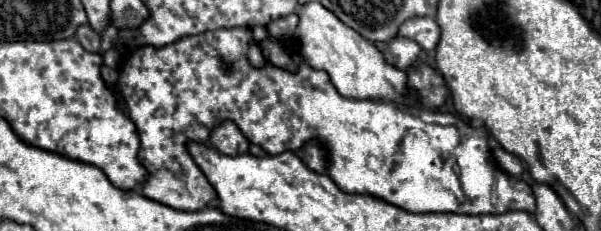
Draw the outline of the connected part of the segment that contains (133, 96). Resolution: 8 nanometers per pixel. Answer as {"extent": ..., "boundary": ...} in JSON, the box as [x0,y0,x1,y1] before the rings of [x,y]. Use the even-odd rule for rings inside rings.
{"extent":[118,28,536,214],"boundary":[[[222,28],[222,30],[214,30],[214,32],[204,32],[204,34],[198,34],[198,36],[188,36],[188,38],[182,38],[174,44],[168,44],[164,48],[152,48],[152,46],[142,46],[142,48],[136,48],[128,58],[126,62],[122,64],[120,68],[120,80],[118,80],[118,88],[126,100],[126,106],[128,106],[128,114],[130,118],[134,120],[136,128],[138,128],[138,134],[140,134],[140,162],[148,168],[150,176],[142,188],[142,194],[148,198],[148,200],[156,200],[164,206],[170,206],[174,210],[186,210],[186,212],[192,212],[192,210],[200,210],[208,204],[212,204],[216,200],[216,192],[214,188],[208,184],[206,176],[200,172],[200,168],[196,168],[190,152],[186,150],[186,144],[190,140],[196,140],[196,142],[208,142],[208,136],[210,136],[210,130],[220,124],[222,120],[232,120],[240,130],[242,134],[252,142],[252,144],[258,144],[262,146],[268,154],[280,154],[284,150],[298,150],[304,146],[304,142],[312,140],[312,138],[318,138],[324,148],[328,150],[328,174],[332,176],[332,180],[336,180],[336,184],[340,186],[340,190],[344,192],[350,192],[350,194],[364,194],[364,196],[376,196],[388,204],[396,204],[398,208],[404,208],[408,212],[460,212],[460,214],[504,214],[504,212],[510,212],[510,210],[524,210],[524,212],[534,212],[536,210],[536,200],[534,200],[534,192],[532,188],[524,182],[524,180],[516,180],[514,176],[506,174],[494,160],[490,148],[488,148],[488,130],[482,126],[482,128],[472,128],[470,124],[466,124],[462,118],[450,114],[450,112],[424,112],[424,108],[420,106],[406,106],[406,104],[398,104],[398,102],[384,102],[384,100],[350,100],[350,98],[344,98],[336,92],[336,88],[332,86],[330,78],[326,72],[318,72],[318,70],[312,70],[306,62],[300,62],[300,70],[296,74],[290,74],[282,68],[276,68],[272,64],[266,64],[266,68],[258,70],[254,68],[246,54],[248,52],[248,46],[250,46],[250,30],[248,28]],[[224,62],[232,64],[232,70],[230,72],[224,72]]]}

